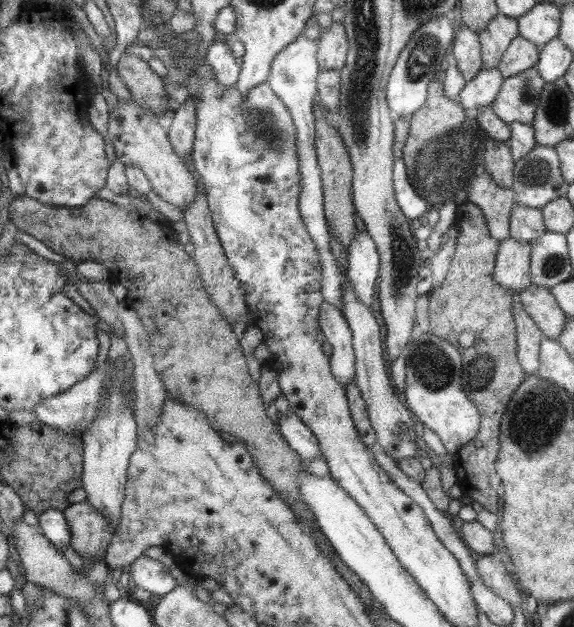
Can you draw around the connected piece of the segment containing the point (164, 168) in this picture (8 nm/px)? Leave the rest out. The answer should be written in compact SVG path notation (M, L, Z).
M134 102L118 103L109 110L108 133L120 163L125 167L138 167L149 179L151 190L162 200L180 211L186 210L196 200L198 181L191 175L183 160L180 160L171 143L170 135L164 131L157 116Z

